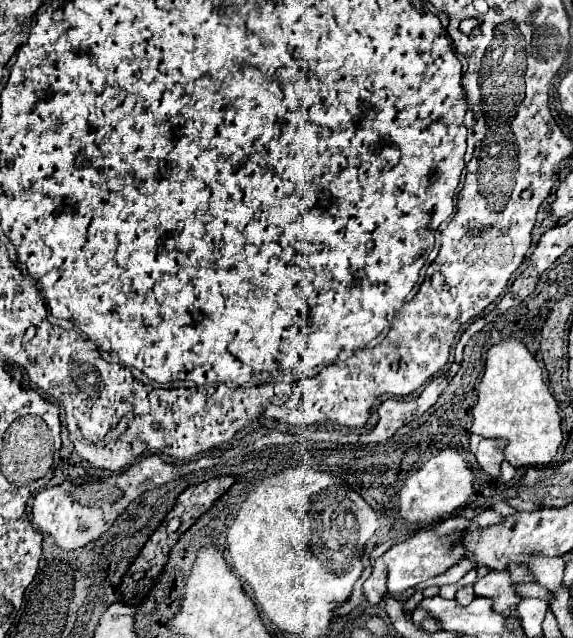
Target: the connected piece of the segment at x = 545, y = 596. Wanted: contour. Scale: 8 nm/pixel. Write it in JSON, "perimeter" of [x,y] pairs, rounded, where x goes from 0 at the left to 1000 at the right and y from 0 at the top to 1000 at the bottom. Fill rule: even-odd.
{"perimeter":[[[937,912],[897,915],[902,929],[914,937],[942,937],[958,945],[962,931]]]}

